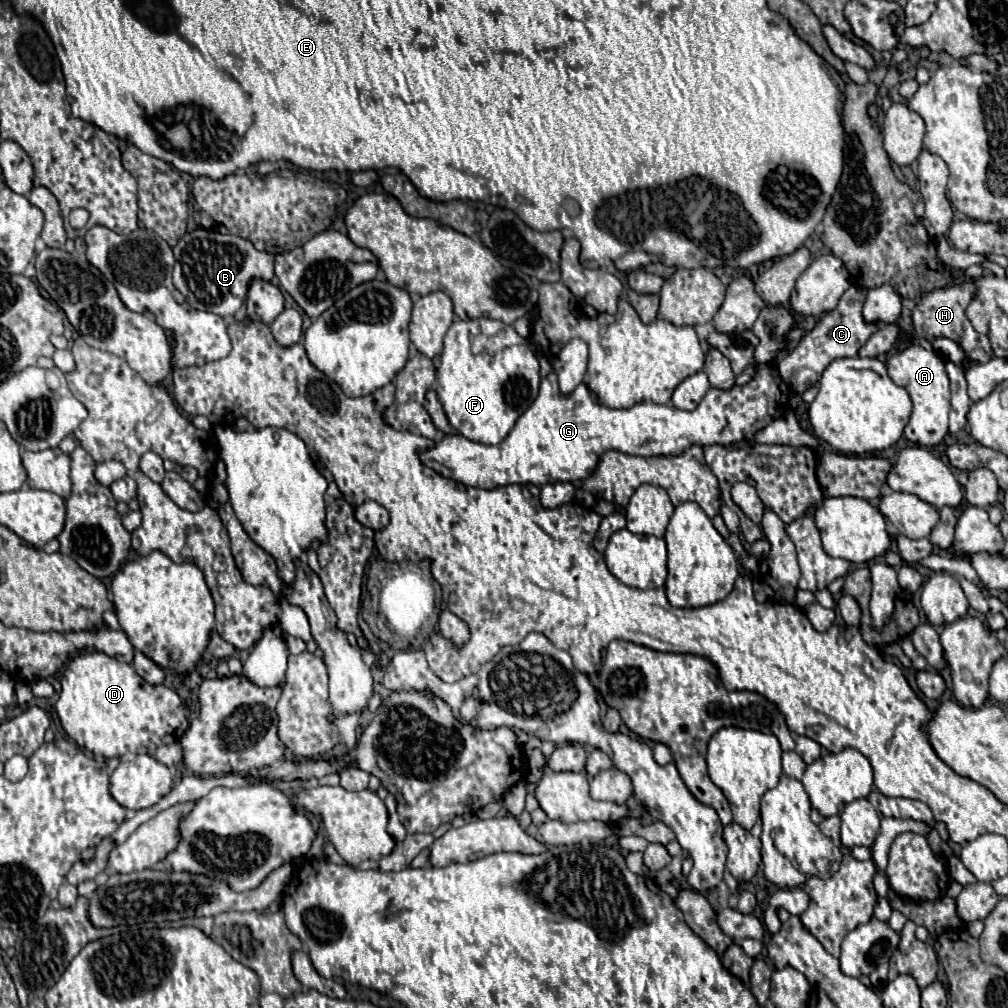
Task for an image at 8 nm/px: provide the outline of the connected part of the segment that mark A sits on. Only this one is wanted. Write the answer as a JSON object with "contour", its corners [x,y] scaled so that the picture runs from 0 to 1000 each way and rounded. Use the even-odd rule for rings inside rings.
{"contour":[[[906,341],[904,345],[898,345],[896,349],[884,351],[880,357],[880,367],[884,377],[890,383],[896,383],[904,397],[906,397],[906,409],[898,423],[898,435],[906,440],[914,442],[930,442],[939,431],[941,425],[941,407],[943,407],[943,387],[941,387],[941,375],[938,369],[938,359],[932,351],[926,347],[916,345],[914,341]]]}

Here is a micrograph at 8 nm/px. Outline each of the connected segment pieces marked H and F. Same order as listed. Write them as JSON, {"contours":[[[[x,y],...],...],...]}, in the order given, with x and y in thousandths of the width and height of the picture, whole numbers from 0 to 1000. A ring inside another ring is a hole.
{"contours":[[[[953,282],[953,284],[945,284],[945,286],[934,286],[934,288],[926,288],[926,290],[920,290],[914,300],[908,304],[906,308],[906,325],[908,325],[908,333],[912,337],[920,337],[924,339],[926,335],[932,335],[932,333],[938,333],[938,335],[943,335],[947,337],[955,349],[959,351],[961,357],[969,357],[969,359],[979,359],[985,349],[983,349],[983,343],[981,343],[981,337],[979,333],[971,331],[963,319],[959,317],[957,313],[957,306],[959,302],[963,300],[963,296],[967,294],[967,286],[965,282]]],[[[449,317],[441,331],[432,387],[447,423],[457,433],[495,440],[535,391],[535,359],[523,335],[497,317]]]]}

